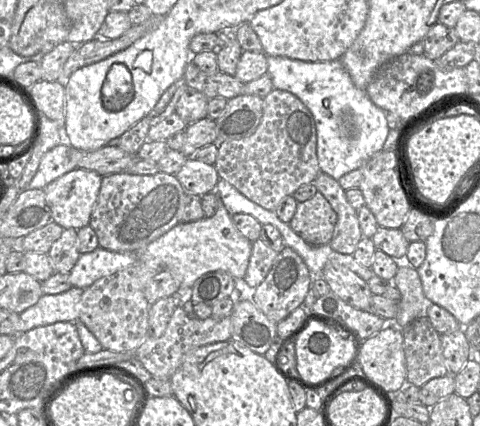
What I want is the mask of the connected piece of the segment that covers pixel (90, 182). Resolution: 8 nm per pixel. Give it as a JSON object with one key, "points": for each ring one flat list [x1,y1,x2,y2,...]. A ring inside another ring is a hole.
{"points":[[75,168,43,188,51,220,64,229,89,225,101,187,102,176,95,171]]}

